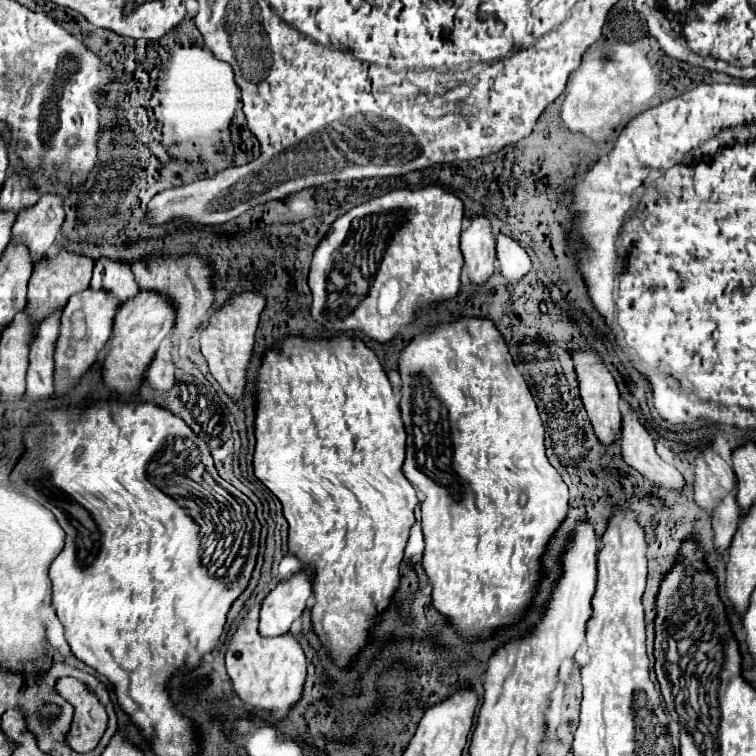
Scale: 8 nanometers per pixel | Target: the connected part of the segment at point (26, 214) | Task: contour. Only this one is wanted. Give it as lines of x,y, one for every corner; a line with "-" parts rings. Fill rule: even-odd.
42,194
40,200
30,208
20,212
12,226
10,244
22,244
38,262
50,254
50,248
64,222
62,200
54,194

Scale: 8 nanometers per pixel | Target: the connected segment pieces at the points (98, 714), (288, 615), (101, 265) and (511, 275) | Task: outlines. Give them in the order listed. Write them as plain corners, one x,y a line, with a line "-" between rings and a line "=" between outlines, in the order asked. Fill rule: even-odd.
62,678
58,692
74,706
74,722
68,732
68,745
78,753
93,750
106,730
106,710
98,698
76,678
=
300,570
290,580
280,582
262,602
260,636
284,636
292,622
300,618
312,594
312,572
=
98,260
94,264
90,288
112,292
120,304
124,304
126,300
130,300
132,296
138,294
138,286
134,282
134,274
132,274
130,266
116,264
110,260
=
500,234
496,238
496,256
500,264
500,274
510,282
522,280
532,266
524,248
510,236

